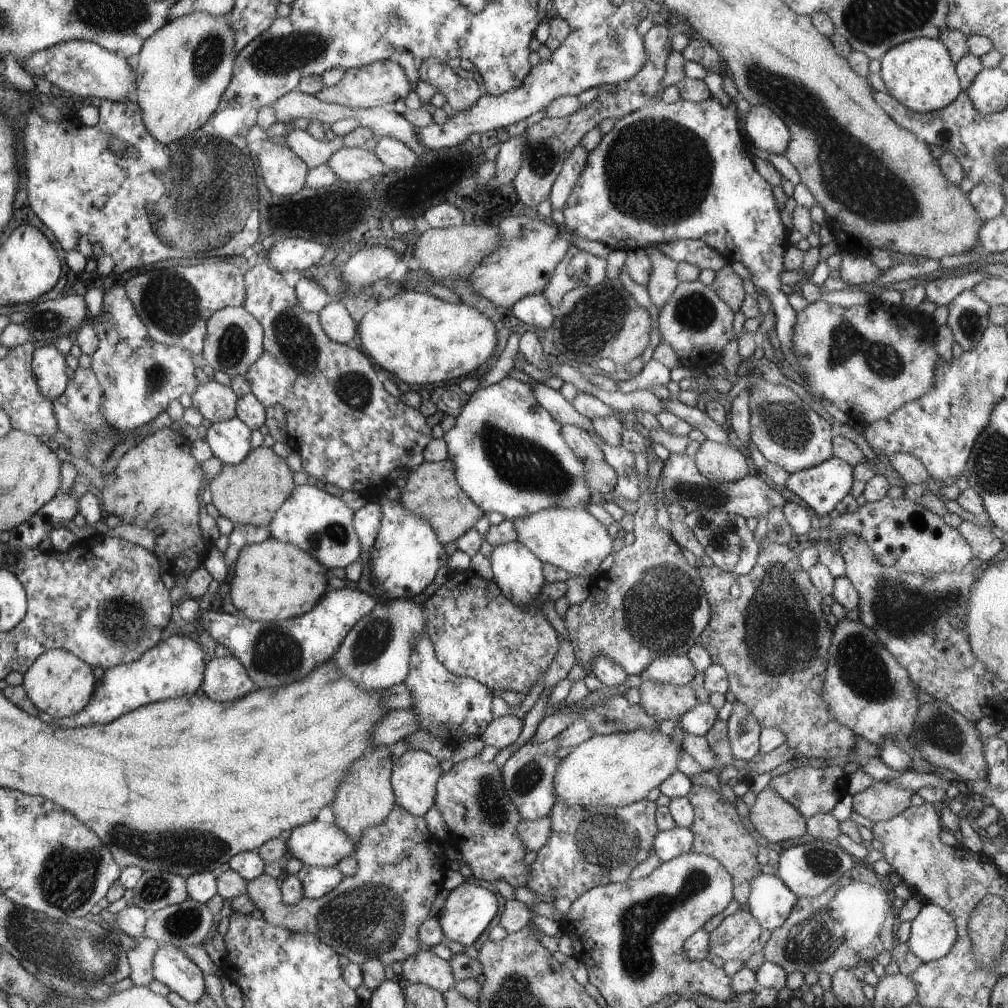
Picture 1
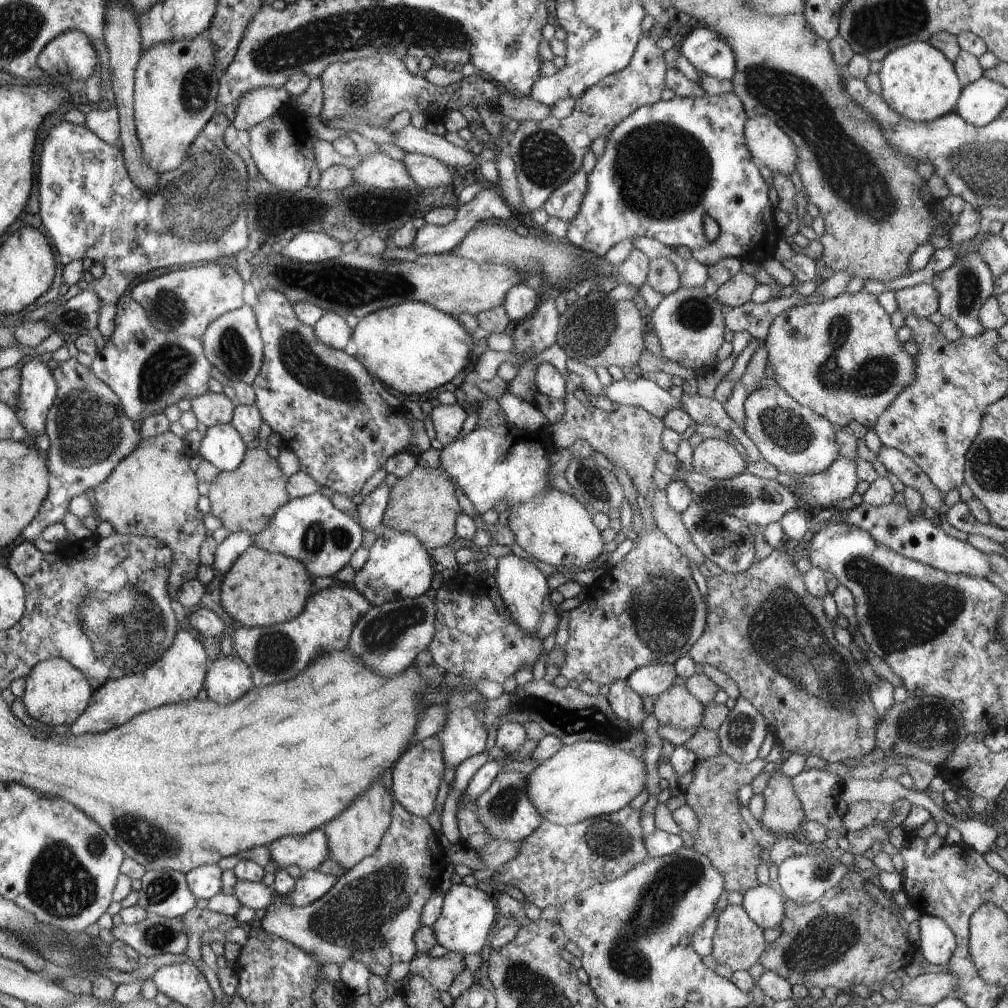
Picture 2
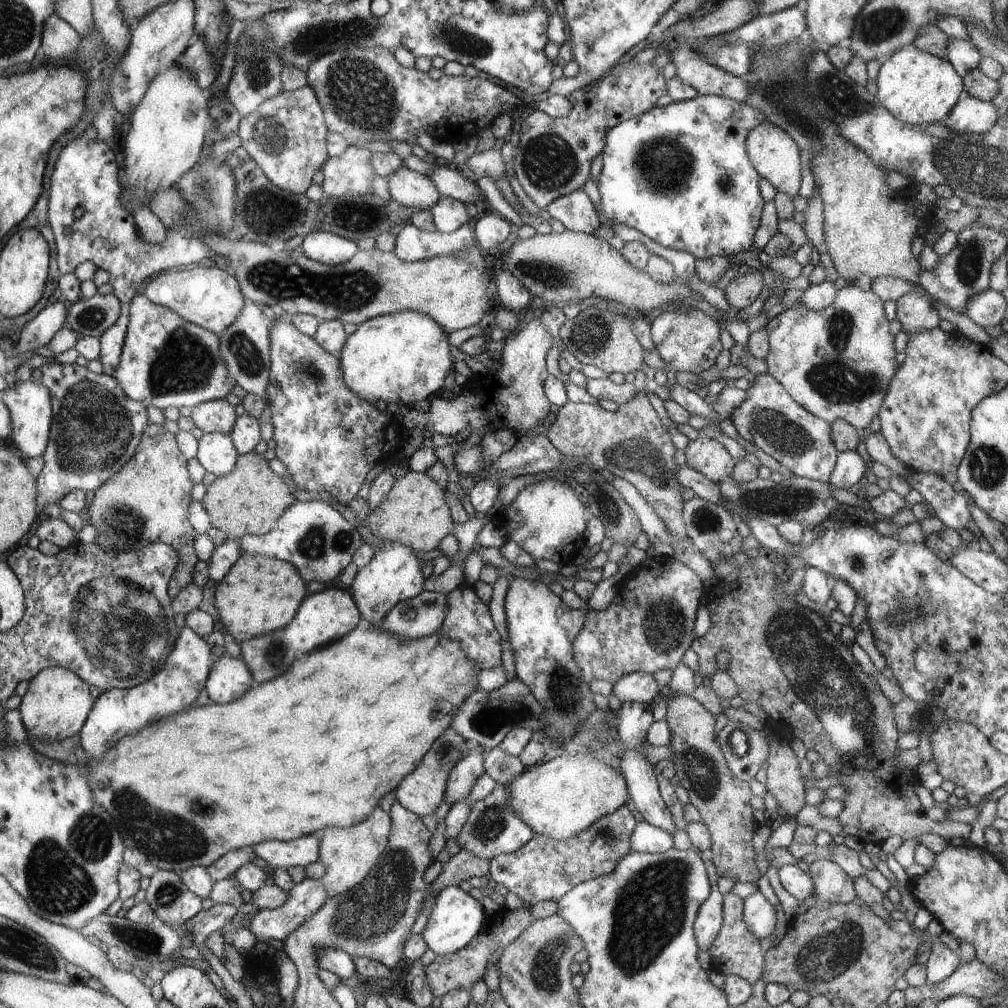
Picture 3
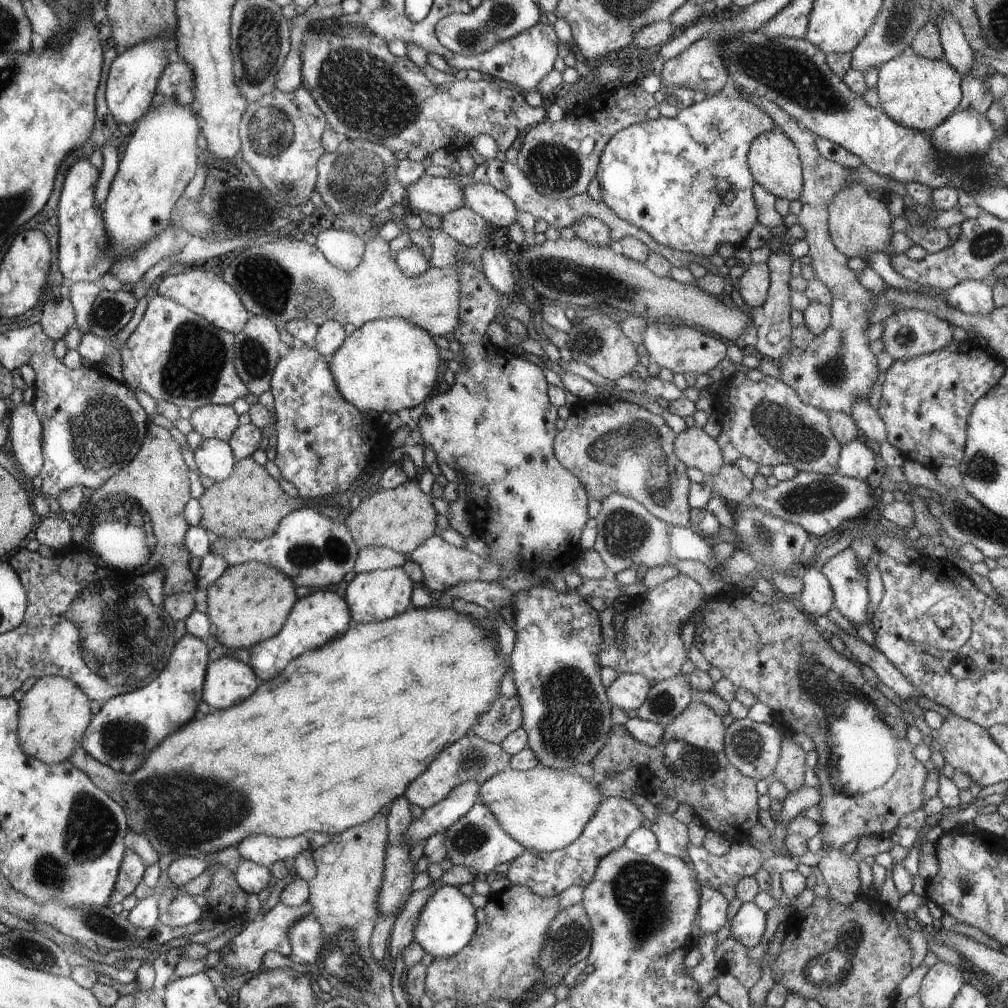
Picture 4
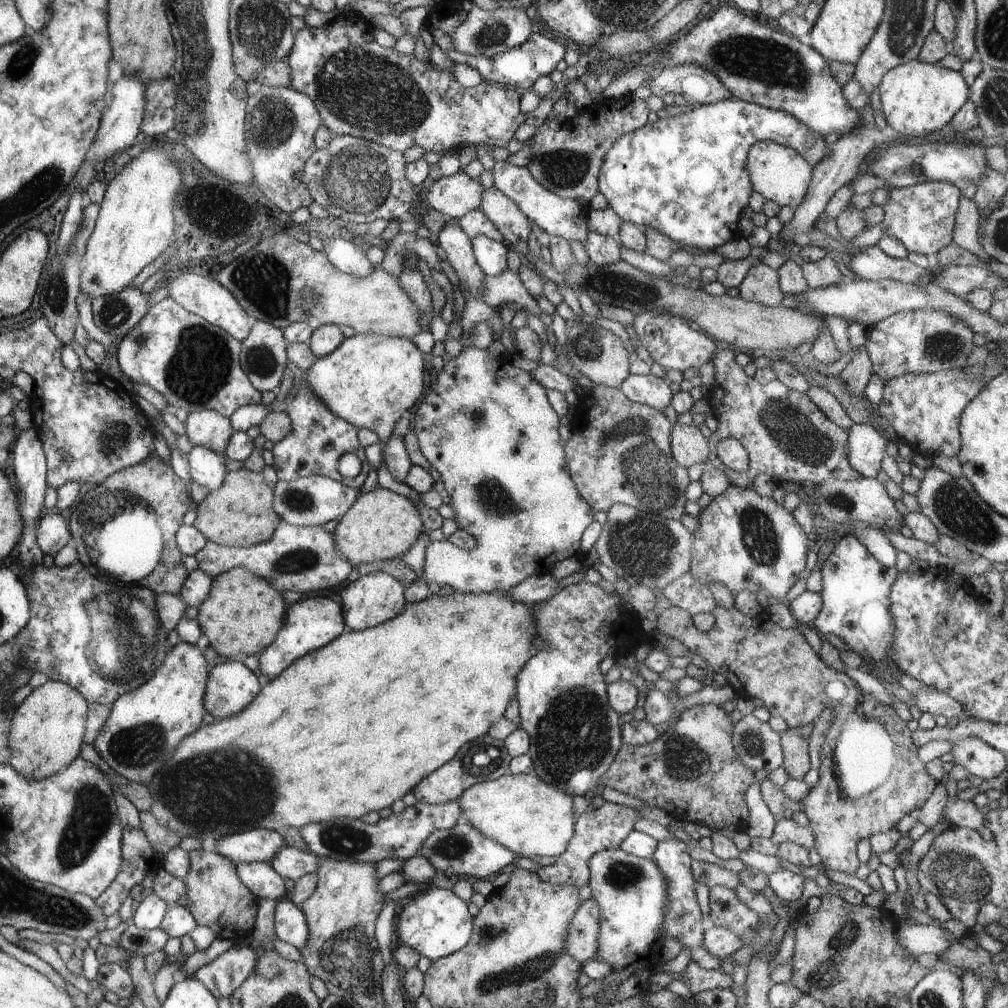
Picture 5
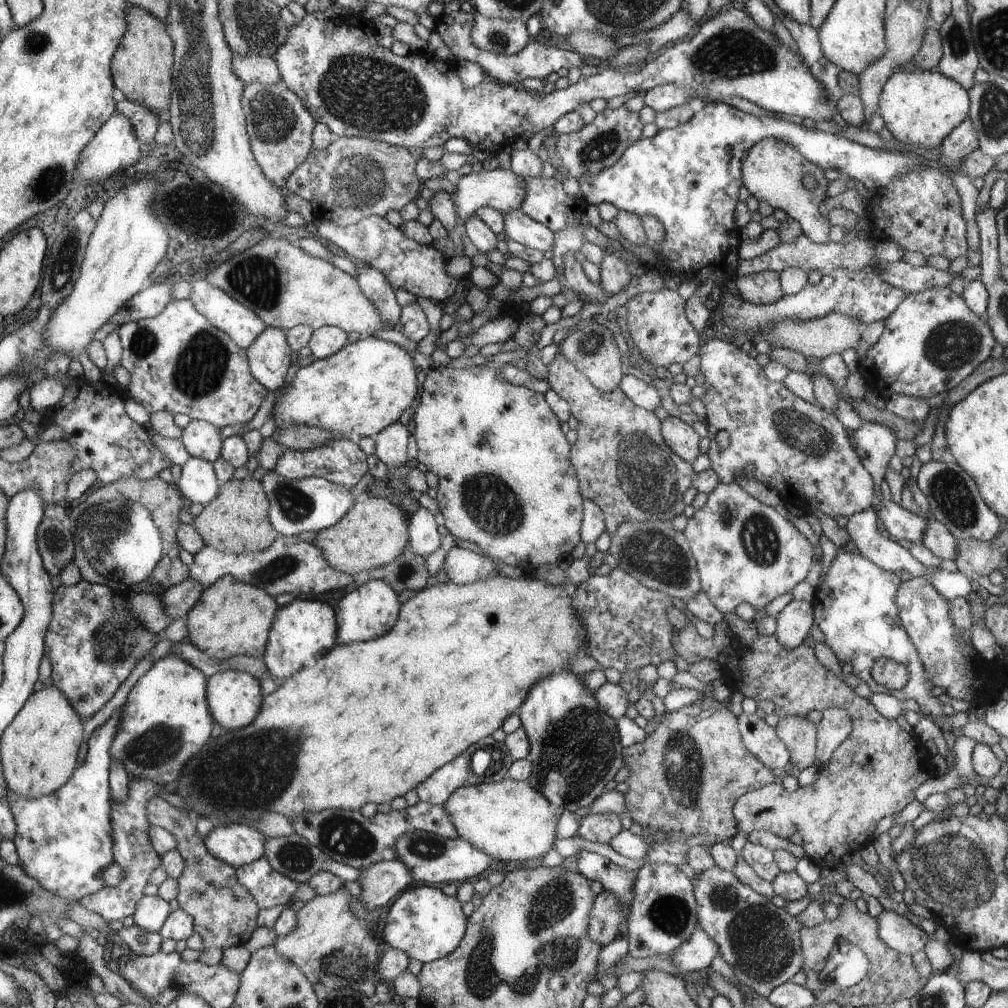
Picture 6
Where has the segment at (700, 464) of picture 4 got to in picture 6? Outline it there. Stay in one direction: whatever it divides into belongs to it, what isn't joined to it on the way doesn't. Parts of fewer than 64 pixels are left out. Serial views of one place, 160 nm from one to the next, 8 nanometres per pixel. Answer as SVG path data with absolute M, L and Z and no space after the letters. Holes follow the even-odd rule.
M668 416L661 422L661 435L682 460L693 463L700 455L701 437L680 417Z

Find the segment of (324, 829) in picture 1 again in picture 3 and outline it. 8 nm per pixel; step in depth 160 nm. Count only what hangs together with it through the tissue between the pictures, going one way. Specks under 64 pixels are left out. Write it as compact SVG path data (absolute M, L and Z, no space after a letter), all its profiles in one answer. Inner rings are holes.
M306 835L291 841L267 840L252 846L255 856L260 856L274 868L306 866L319 860L320 842L314 835Z

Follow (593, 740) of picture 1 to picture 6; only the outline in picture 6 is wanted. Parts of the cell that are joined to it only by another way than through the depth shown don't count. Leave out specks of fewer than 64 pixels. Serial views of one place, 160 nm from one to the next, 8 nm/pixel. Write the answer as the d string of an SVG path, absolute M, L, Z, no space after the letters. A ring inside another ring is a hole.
M504 779L456 789L443 804L460 839L466 839L500 862L528 860L535 864L553 847L557 819L550 800L530 782Z

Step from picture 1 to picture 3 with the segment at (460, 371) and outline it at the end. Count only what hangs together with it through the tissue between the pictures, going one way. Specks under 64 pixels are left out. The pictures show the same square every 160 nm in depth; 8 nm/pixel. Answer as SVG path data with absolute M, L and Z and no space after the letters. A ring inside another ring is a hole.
M403 310L394 314L371 318L347 336L339 356L342 362L343 378L346 386L369 403L372 400L390 405L394 410L418 400L426 400L438 392L452 370L452 356L448 350L448 333L430 316L416 311Z

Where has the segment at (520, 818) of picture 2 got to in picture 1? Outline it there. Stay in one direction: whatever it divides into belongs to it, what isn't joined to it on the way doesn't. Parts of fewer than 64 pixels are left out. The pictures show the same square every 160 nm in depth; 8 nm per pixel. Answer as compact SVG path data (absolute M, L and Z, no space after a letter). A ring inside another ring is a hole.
M550 739L538 746L530 742L522 746L509 761L502 766L503 785L506 787L506 794L516 802L522 822L535 821L546 817L556 804L557 800L553 793L553 780L557 766L562 759L554 758L553 754L560 748L557 746L557 739Z

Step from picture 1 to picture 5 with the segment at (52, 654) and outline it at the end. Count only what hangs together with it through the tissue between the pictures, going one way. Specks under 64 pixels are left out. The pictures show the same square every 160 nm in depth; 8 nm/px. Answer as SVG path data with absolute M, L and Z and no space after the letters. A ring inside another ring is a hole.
M48 680L34 688L14 709L7 746L10 747L11 765L16 770L32 779L45 779L66 769L80 754L88 702L75 687L62 681Z

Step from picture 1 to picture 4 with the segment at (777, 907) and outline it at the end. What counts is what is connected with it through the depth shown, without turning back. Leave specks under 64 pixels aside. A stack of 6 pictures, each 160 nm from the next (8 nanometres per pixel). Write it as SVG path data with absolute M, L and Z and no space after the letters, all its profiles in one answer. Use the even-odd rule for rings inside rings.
M756 901L744 903L734 918L732 918L731 936L734 941L747 949L760 944L766 930L766 913L757 905Z

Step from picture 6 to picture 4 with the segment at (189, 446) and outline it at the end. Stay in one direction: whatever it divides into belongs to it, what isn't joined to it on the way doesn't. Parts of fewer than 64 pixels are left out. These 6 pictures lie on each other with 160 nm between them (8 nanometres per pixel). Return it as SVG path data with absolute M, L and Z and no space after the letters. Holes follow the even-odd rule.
M207 404L193 410L189 417L189 422L193 430L196 430L204 439L217 438L224 442L228 442L236 428L239 427L238 417L232 405Z

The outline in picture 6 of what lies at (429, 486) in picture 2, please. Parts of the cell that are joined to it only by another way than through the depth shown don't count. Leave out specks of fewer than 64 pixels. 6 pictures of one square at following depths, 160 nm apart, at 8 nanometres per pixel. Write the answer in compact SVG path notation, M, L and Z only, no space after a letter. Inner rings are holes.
M374 495L354 503L334 526L318 531L314 544L321 548L332 568L346 574L358 574L394 561L411 538L406 512L388 498Z

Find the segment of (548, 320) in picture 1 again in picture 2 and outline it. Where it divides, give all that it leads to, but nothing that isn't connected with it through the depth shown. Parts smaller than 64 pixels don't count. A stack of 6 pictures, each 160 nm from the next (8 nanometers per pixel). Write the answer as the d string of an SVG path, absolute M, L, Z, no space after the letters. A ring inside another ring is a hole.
M520 283L512 288L506 296L502 307L511 320L517 323L532 316L541 303L541 296L535 285Z

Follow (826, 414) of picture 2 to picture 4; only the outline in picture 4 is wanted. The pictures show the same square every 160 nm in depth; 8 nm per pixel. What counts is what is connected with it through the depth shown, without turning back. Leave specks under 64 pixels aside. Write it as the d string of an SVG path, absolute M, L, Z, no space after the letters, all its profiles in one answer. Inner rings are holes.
M765 98L755 99L766 114L772 117L775 124L796 145L803 168L803 191L800 195L802 211L797 216L805 230L805 238L809 242L807 254L812 259L810 266L815 272L814 278L822 280L833 294L831 306L831 322L820 335L812 334L808 327L793 328L791 346L780 358L782 361L782 381L791 386L797 395L808 404L830 413L850 412L852 403L858 397L869 398L870 391L880 372L876 368L876 356L870 351L868 337L865 332L869 325L868 318L876 309L871 300L872 294L857 279L857 274L848 268L848 257L836 248L829 231L829 203L849 183L859 183L869 187L886 188L891 192L890 180L866 168L851 169L827 160L818 151L813 132L798 126L798 123L782 110L775 102Z

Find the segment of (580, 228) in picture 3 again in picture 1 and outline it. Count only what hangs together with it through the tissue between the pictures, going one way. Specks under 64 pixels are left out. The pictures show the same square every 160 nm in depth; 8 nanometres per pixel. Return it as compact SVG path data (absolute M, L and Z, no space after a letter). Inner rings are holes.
M580 144L574 148L570 156L566 159L558 178L554 181L551 188L549 199L553 210L563 211L565 209L566 201L569 199L573 187L576 186L586 166L587 156L588 153Z

